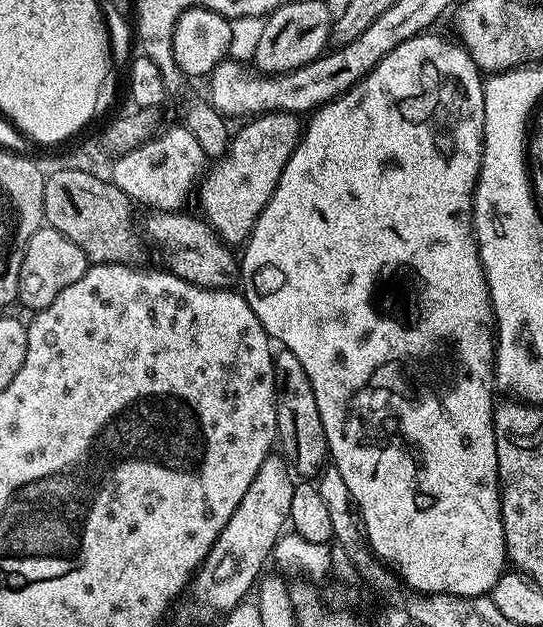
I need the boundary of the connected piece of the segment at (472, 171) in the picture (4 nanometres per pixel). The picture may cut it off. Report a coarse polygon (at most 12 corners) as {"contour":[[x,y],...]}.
{"contour":[[426,32],[308,115],[239,286],[370,551],[507,570],[485,83]]}

